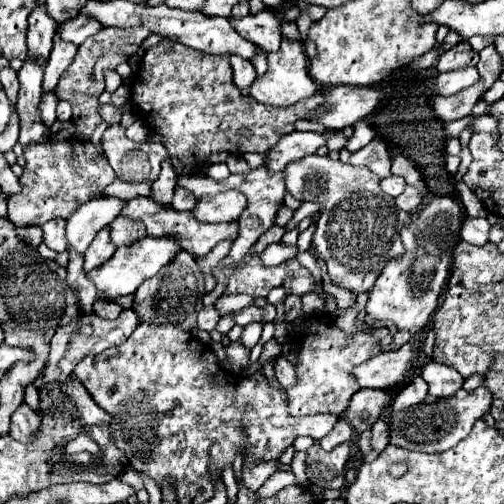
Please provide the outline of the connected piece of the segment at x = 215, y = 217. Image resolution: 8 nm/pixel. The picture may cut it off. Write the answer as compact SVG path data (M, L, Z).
M227 190L215 196L199 198L191 214L199 222L233 222L239 218L245 204L247 204L247 198L241 192Z

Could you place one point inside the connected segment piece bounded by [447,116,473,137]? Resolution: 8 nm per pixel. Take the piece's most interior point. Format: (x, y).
(454, 128)

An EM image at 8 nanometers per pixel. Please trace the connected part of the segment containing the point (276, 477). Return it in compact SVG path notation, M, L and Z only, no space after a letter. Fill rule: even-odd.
M275 472L259 490L257 490L257 496L259 498L265 498L265 496L271 496L275 492L279 492L281 488L289 486L289 484L295 484L295 474L293 472Z

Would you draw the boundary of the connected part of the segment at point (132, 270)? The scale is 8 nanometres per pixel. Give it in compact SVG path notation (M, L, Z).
M145 236L143 240L137 240L131 248L117 248L117 252L105 264L91 270L87 278L89 282L95 284L97 296L101 300L115 300L123 294L133 294L147 276L155 276L161 270L161 266L165 266L179 250L181 250L179 242L171 236L163 236L163 238Z

